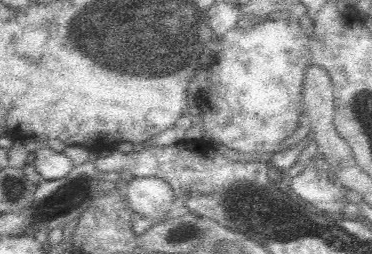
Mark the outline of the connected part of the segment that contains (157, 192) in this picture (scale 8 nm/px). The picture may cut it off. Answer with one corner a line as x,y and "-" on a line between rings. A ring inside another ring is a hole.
136,177
124,185
124,197
136,213
154,219
156,223
168,215
170,205
176,199
170,183
158,177

